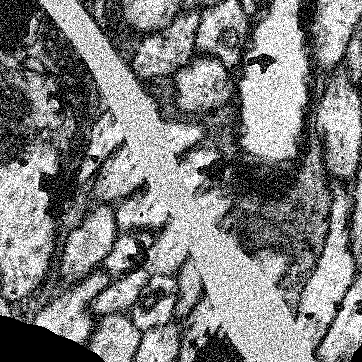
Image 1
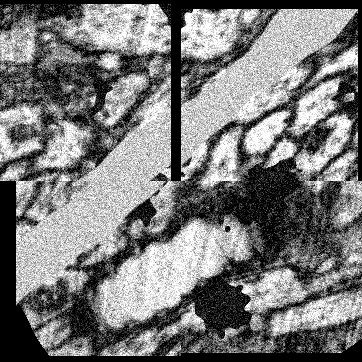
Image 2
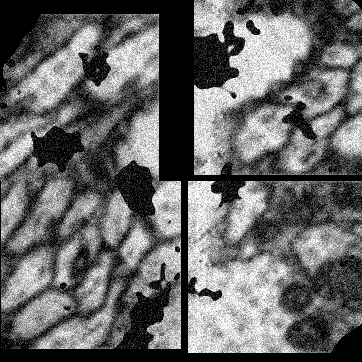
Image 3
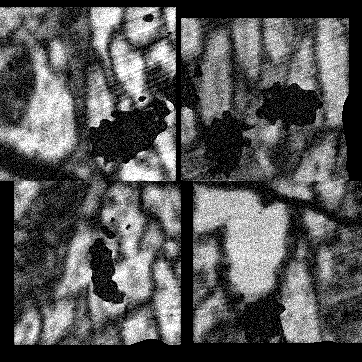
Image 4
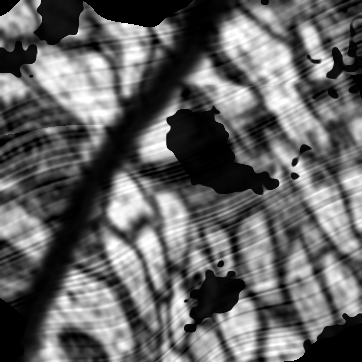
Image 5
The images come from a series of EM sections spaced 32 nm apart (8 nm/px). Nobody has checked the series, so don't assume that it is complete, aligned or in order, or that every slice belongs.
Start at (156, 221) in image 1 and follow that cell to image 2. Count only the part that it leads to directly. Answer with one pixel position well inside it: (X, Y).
(219, 177)

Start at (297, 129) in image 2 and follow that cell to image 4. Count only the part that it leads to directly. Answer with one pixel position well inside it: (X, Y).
(129, 66)

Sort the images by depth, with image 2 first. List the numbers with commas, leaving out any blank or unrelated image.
2, 4, 5, 3, 1

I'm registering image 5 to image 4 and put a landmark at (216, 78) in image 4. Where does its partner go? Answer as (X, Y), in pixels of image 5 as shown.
(261, 273)

